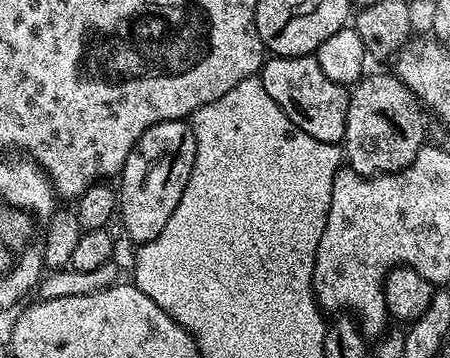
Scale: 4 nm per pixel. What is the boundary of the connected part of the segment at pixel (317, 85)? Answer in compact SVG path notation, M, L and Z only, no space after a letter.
M308 54L298 58L266 57L262 61L259 77L263 88L267 88L267 96L271 96L271 100L275 100L275 104L279 104L285 115L299 128L303 128L307 136L334 144L344 139L349 90L335 84L335 80L327 80L316 57Z

